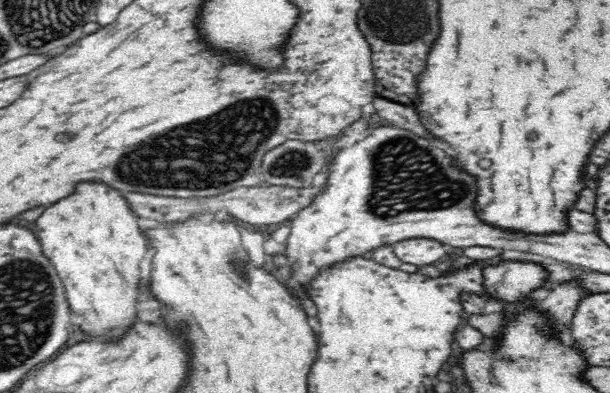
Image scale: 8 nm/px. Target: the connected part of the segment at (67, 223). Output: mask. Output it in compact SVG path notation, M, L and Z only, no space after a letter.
M99 182L77 184L77 190L49 206L37 222L23 224L32 230L41 244L43 254L53 262L57 274L63 280L67 300L71 310L83 316L81 330L93 339L117 342L129 332L129 328L138 321L137 299L142 280L141 260L147 254L147 241L142 229L137 225L138 217L133 214L126 198L120 190L109 188Z

